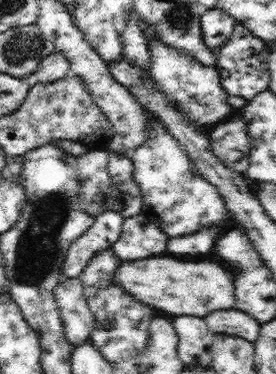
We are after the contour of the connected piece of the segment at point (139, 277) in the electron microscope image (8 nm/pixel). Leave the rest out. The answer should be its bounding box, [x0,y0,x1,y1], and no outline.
[112,257,234,318]

